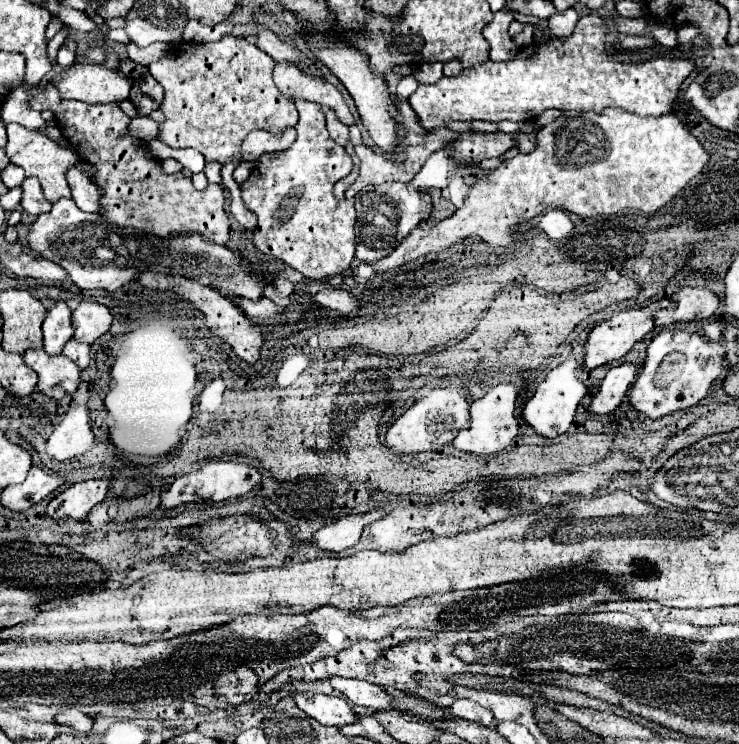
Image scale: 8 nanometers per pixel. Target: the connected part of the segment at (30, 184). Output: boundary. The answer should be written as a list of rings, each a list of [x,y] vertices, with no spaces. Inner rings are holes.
[[[26,178],[22,184],[22,190],[24,190],[24,196],[22,196],[20,204],[22,204],[24,212],[28,212],[30,216],[38,216],[38,214],[50,210],[52,204],[44,198],[42,186],[36,178]]]

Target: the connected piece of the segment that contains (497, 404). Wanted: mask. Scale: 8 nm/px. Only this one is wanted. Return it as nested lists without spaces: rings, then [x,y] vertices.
[[[502,382],[494,388],[490,388],[480,400],[474,400],[470,404],[470,422],[466,428],[458,432],[458,436],[452,440],[454,448],[472,452],[472,454],[496,454],[506,450],[514,438],[518,436],[518,418],[514,416],[516,408],[516,396],[518,396],[518,386],[510,382]]]

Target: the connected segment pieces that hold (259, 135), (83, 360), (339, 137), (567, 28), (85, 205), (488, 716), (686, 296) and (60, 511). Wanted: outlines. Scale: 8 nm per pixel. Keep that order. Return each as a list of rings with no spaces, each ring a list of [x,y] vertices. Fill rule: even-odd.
[[[294,127],[287,128],[282,134],[270,132],[252,132],[242,142],[242,156],[244,160],[256,160],[262,154],[274,153],[288,149],[296,140]]]
[[[72,338],[68,340],[68,344],[64,344],[62,350],[70,360],[74,360],[78,364],[78,368],[86,368],[88,360],[90,360],[90,344],[80,344],[80,340]]]
[[[322,104],[322,112],[324,112],[324,118],[326,118],[326,128],[328,128],[330,136],[332,136],[340,146],[344,146],[346,140],[348,140],[348,126],[342,124],[340,120],[336,120],[336,114],[334,114],[334,110],[332,110],[330,106]]]
[[[572,8],[552,14],[548,18],[548,22],[550,22],[550,36],[558,38],[558,40],[564,40],[572,32],[574,24],[578,22],[578,18],[580,18],[580,14],[576,10],[572,10]]]
[[[70,166],[66,172],[70,190],[72,190],[72,198],[78,204],[80,210],[84,212],[98,212],[100,210],[100,192],[96,188],[96,184],[90,180],[88,174],[84,174],[78,166]]]
[[[466,698],[456,700],[456,702],[450,706],[450,712],[452,712],[456,718],[464,718],[464,720],[478,722],[478,724],[484,724],[484,726],[494,724],[492,712],[488,712],[484,706],[476,704],[474,700],[466,700]]]
[[[684,286],[672,296],[678,306],[674,310],[658,310],[654,314],[656,326],[668,326],[672,322],[686,322],[686,320],[702,320],[716,314],[720,298],[710,292],[708,288],[692,288]]]
[[[92,478],[76,482],[50,500],[46,514],[52,516],[54,520],[64,516],[74,520],[86,520],[90,508],[106,498],[108,486],[110,486],[108,478]]]

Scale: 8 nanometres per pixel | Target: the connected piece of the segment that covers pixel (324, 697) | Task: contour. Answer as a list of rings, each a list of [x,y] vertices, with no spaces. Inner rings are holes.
[[[294,692],[294,702],[302,712],[310,718],[318,720],[324,726],[344,726],[356,720],[356,714],[346,704],[346,700],[328,694],[314,694],[314,692]]]

